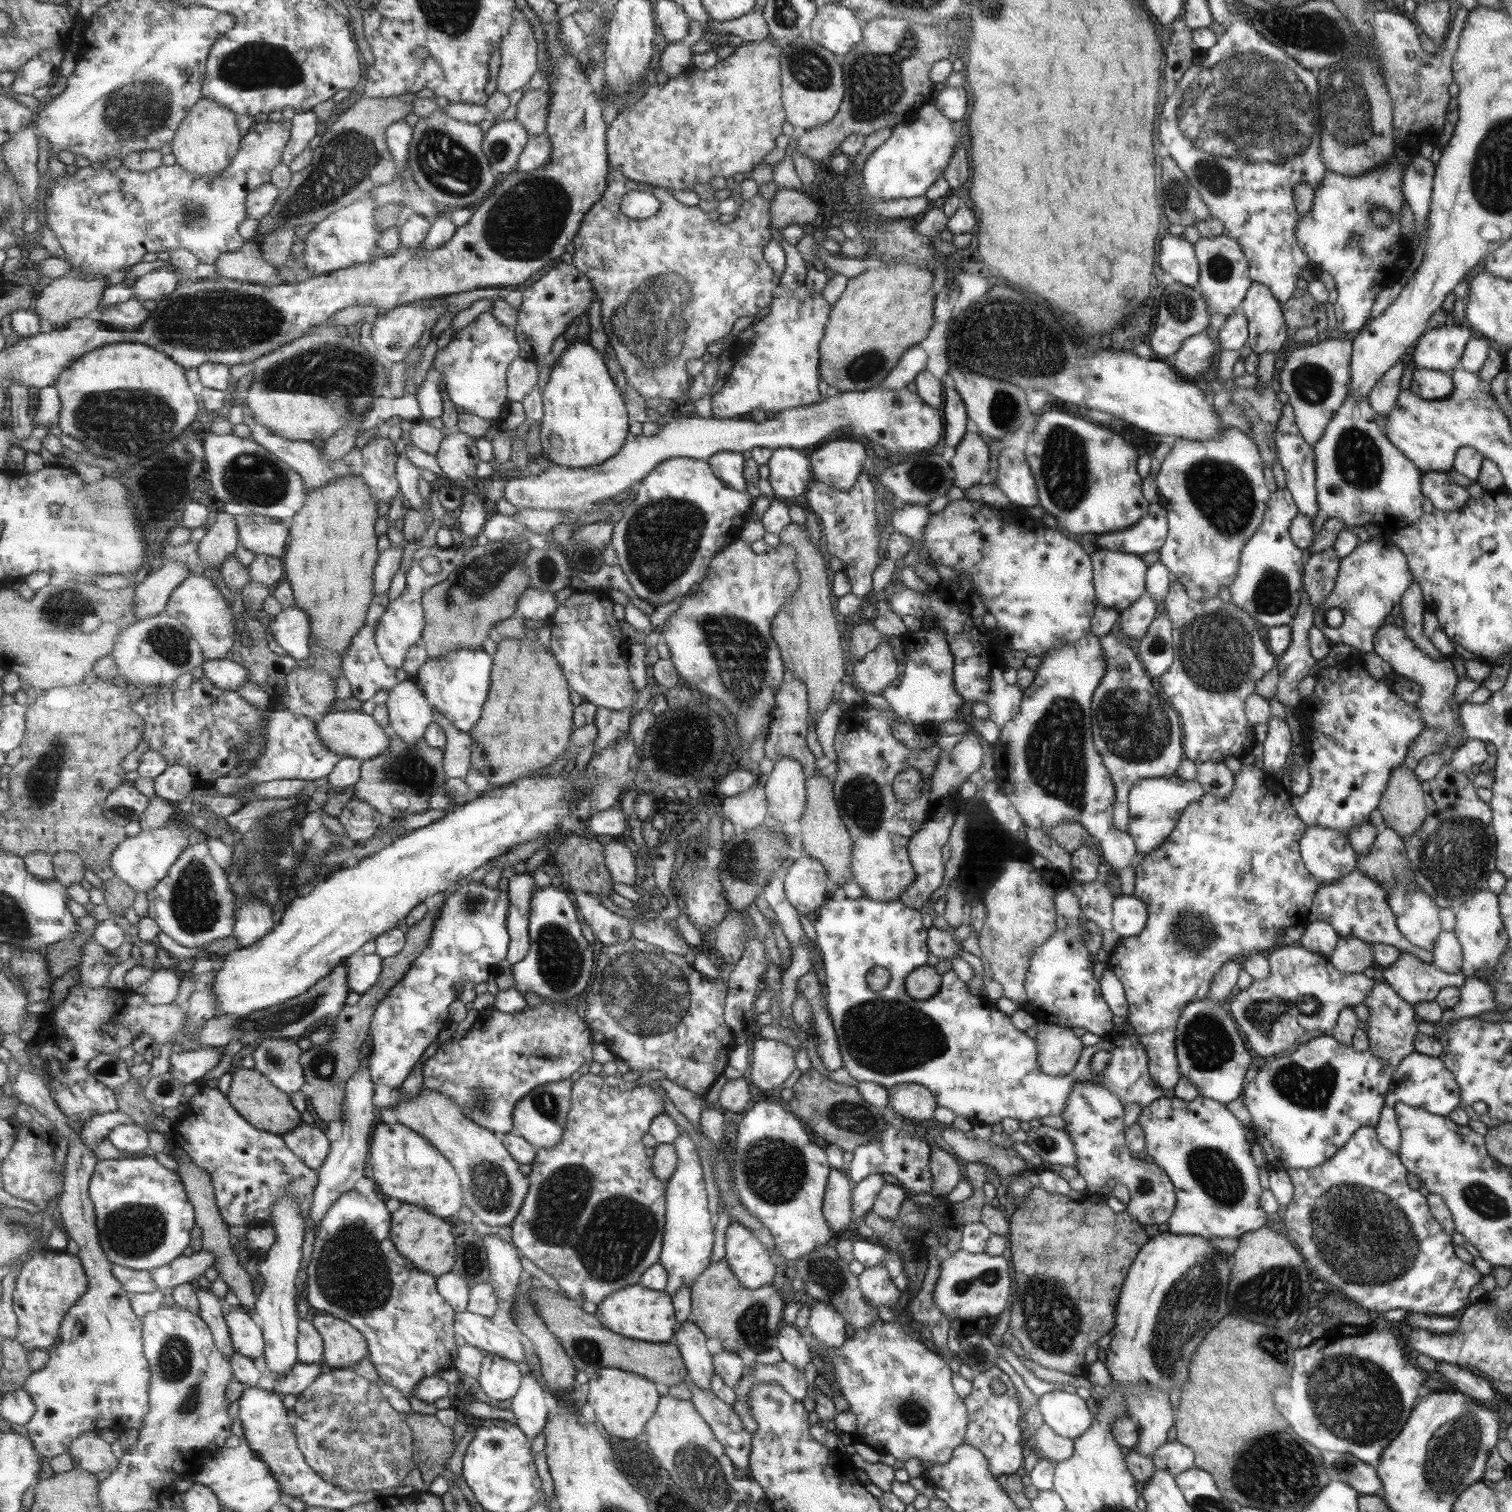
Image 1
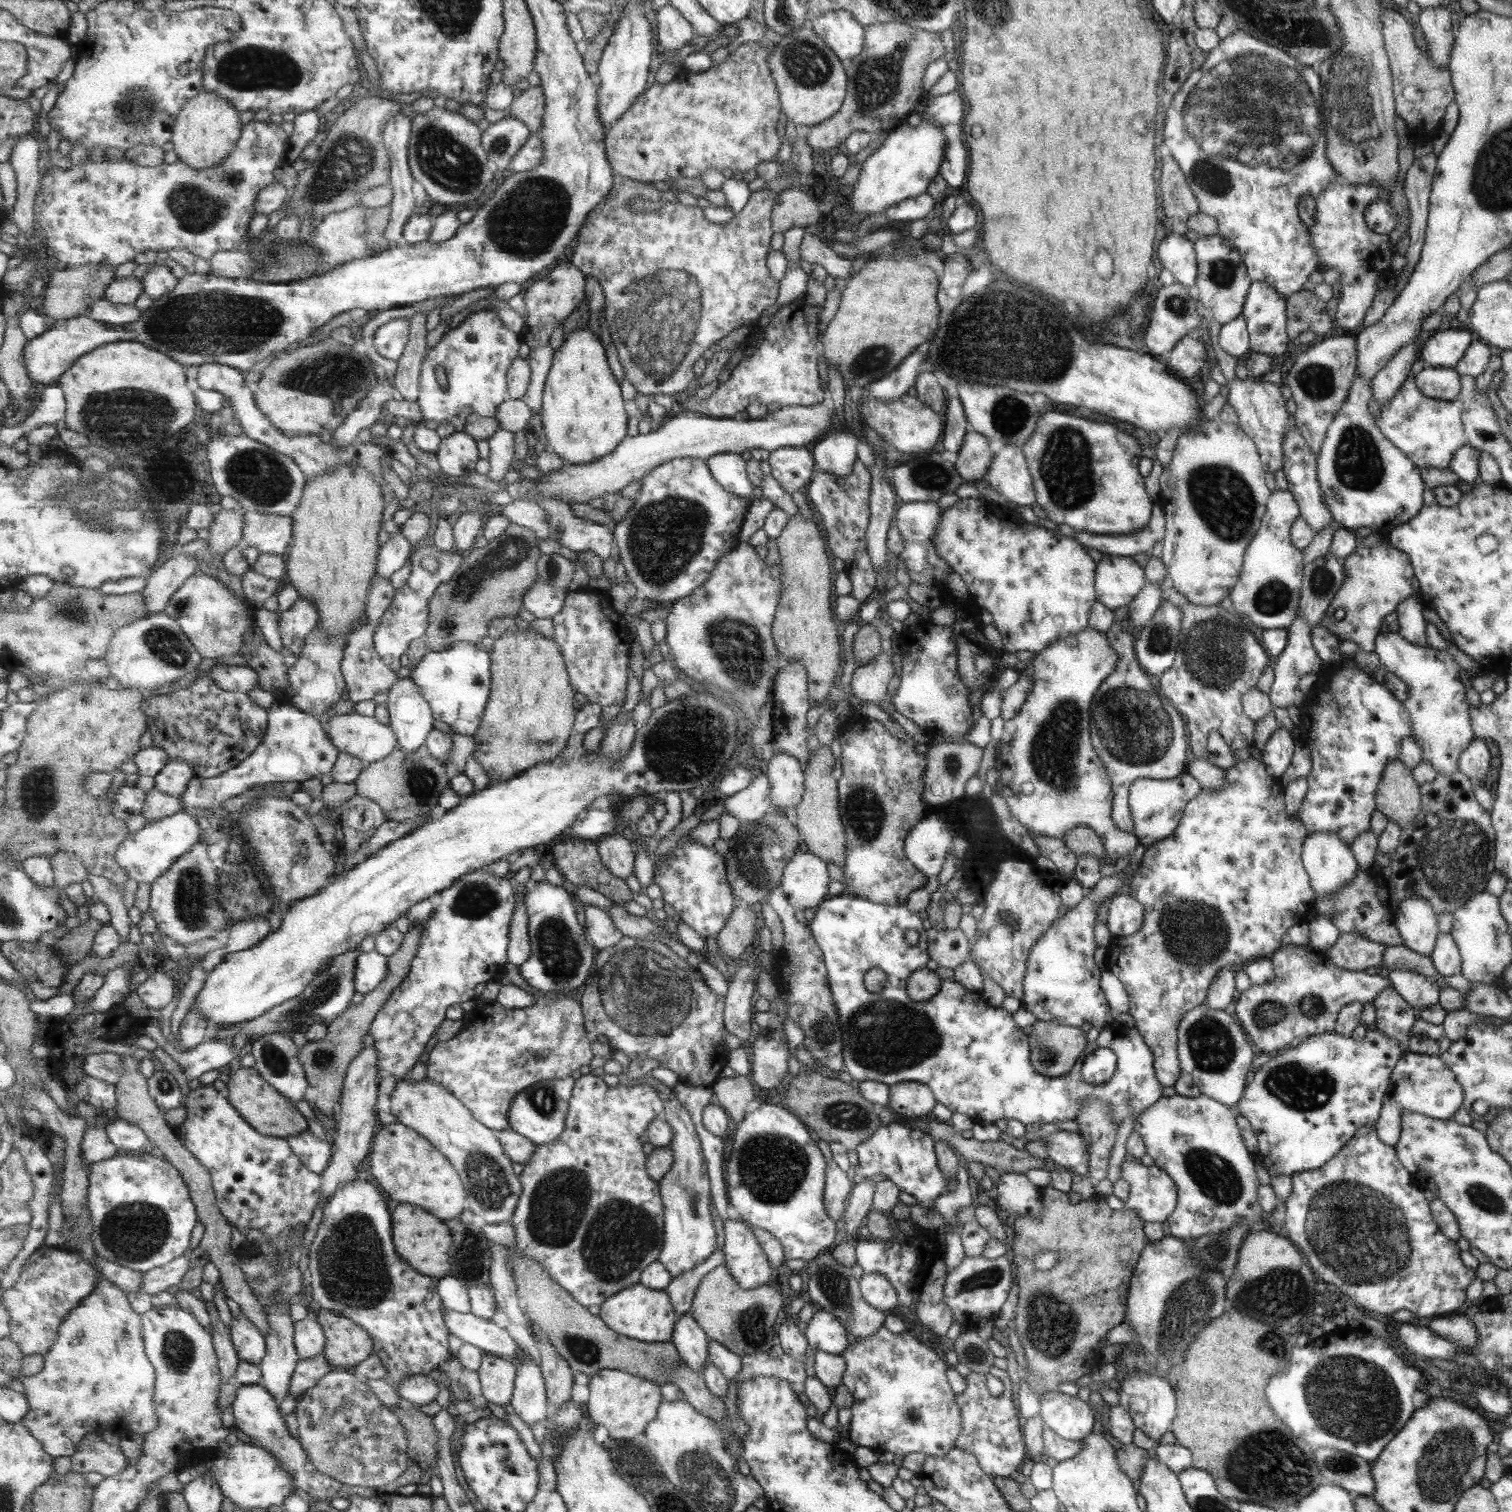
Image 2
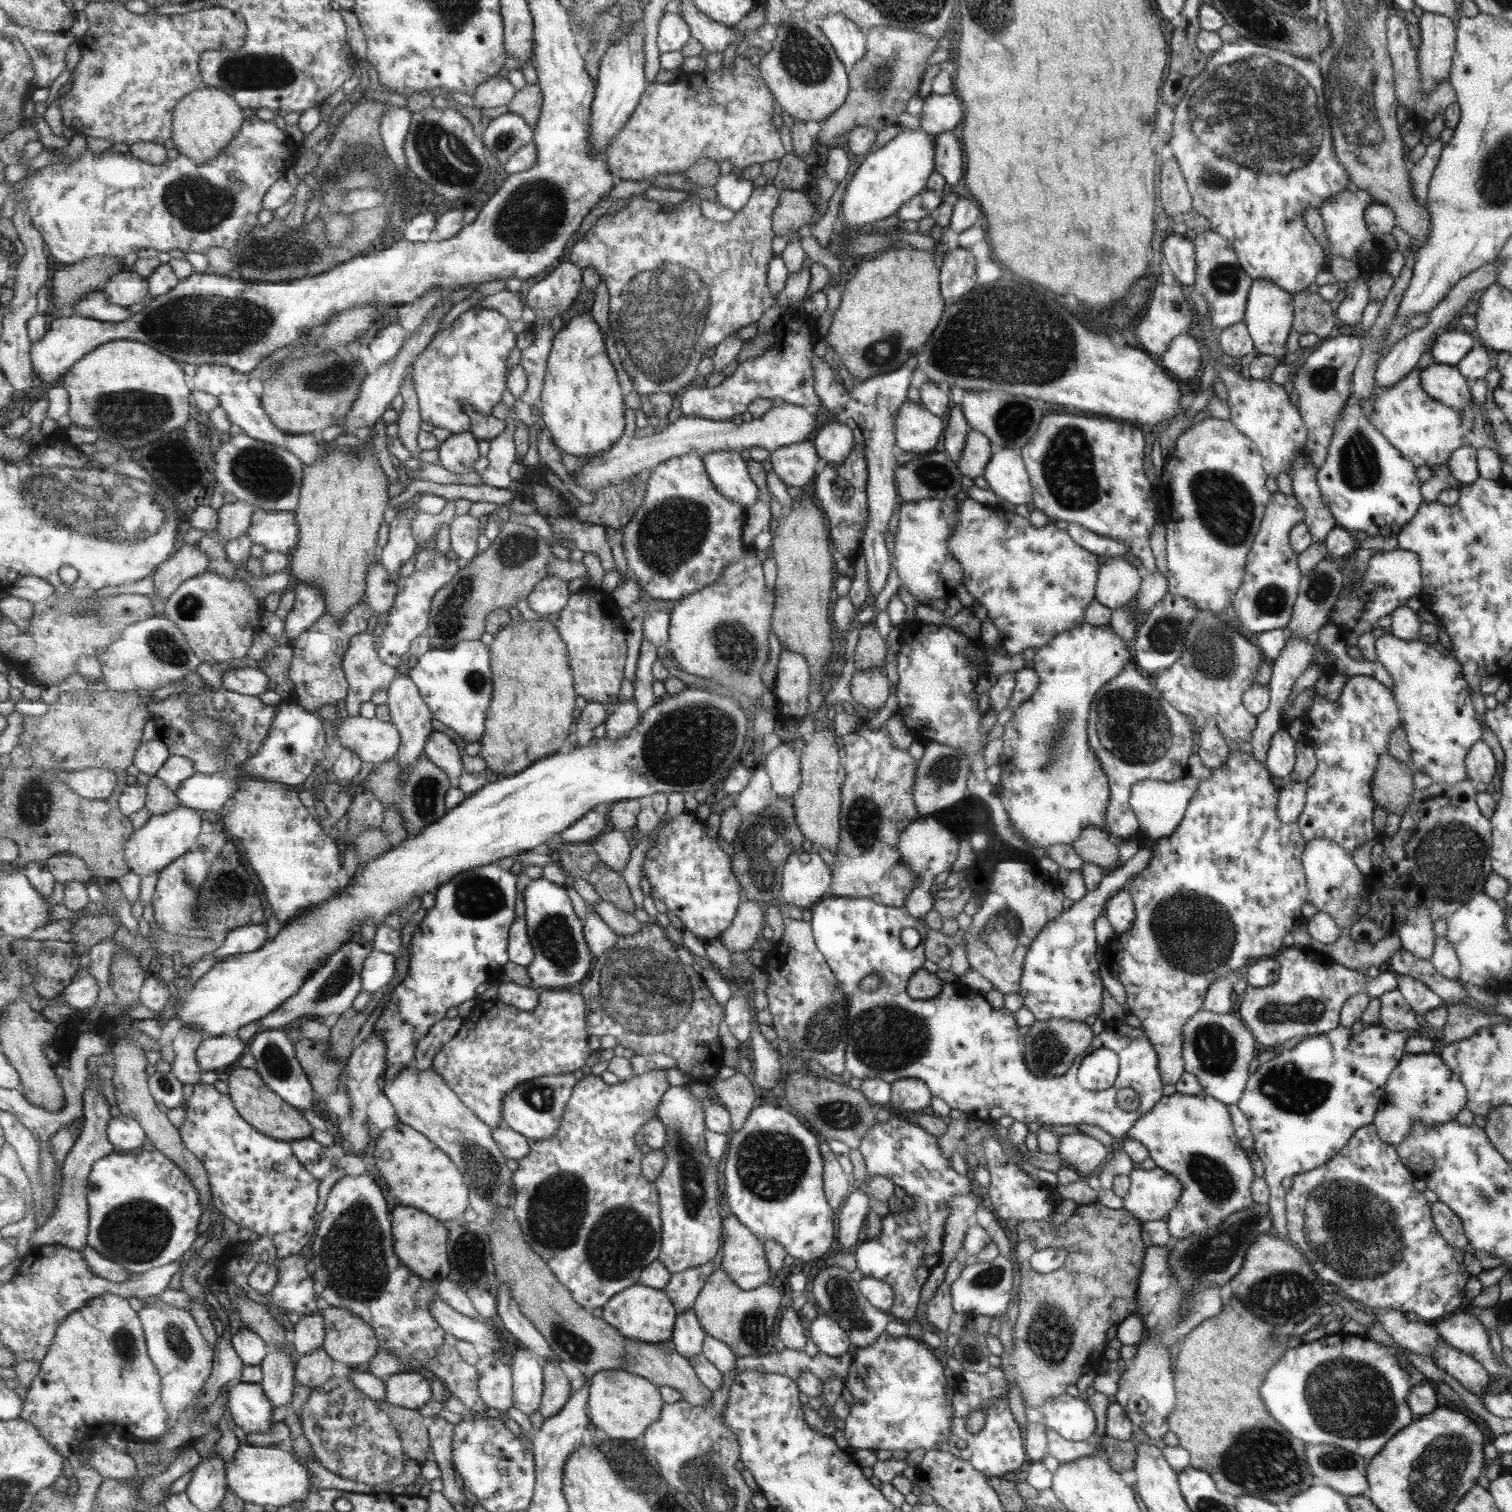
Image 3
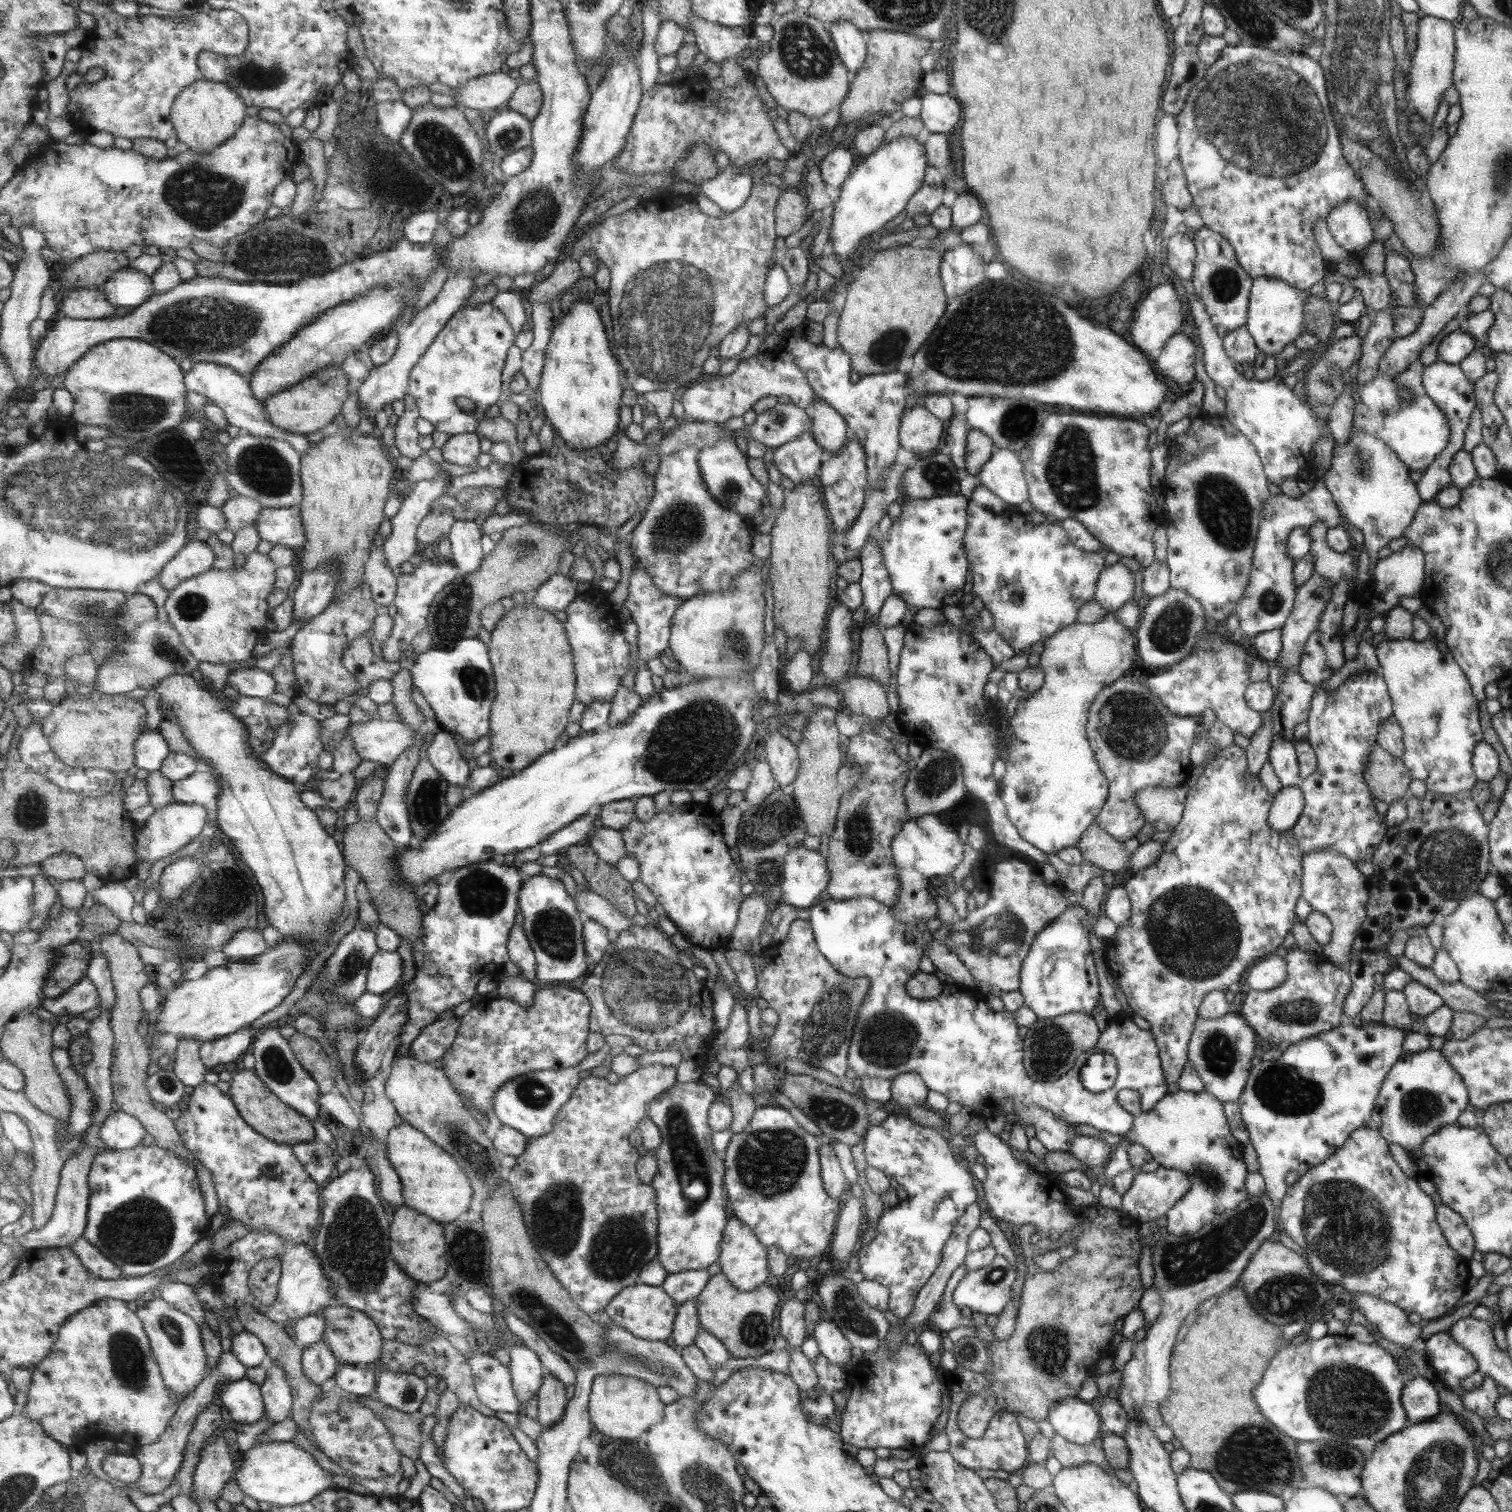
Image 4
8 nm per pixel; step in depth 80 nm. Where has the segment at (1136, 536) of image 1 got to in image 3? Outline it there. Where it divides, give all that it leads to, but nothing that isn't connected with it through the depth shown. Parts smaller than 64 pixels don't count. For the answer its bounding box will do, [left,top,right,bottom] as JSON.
[1066,524,1128,558]

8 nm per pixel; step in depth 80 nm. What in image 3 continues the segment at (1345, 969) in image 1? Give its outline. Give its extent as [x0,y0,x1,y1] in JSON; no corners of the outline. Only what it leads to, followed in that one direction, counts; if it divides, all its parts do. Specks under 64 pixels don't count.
[1319,934,1402,971]

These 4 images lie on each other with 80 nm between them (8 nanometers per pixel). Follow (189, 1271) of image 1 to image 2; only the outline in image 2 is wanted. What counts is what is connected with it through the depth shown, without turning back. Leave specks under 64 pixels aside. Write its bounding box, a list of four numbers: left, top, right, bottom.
[140,1256,193,1294]

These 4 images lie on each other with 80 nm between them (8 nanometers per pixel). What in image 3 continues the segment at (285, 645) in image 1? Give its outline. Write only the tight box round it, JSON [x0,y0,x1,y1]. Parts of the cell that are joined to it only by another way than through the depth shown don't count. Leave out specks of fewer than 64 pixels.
[284,585,327,647]

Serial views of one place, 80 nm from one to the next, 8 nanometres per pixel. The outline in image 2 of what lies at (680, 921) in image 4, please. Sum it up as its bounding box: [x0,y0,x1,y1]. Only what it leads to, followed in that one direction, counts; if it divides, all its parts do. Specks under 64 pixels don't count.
[655,836,737,939]

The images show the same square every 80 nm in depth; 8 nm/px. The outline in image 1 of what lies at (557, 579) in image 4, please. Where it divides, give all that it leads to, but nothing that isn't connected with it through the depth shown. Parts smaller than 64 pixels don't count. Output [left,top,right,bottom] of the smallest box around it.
[518,586,559,622]

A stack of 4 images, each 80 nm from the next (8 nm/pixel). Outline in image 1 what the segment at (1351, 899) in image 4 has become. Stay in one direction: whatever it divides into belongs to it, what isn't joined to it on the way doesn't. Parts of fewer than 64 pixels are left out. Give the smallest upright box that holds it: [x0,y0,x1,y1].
[1298,825,1356,885]

